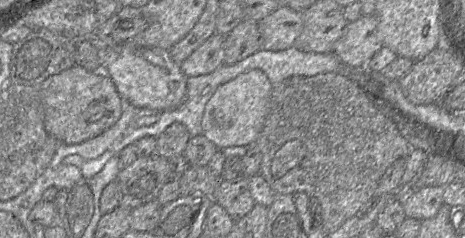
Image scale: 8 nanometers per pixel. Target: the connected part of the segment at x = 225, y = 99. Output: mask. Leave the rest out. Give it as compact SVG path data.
M252 69L220 85L206 103L202 134L218 149L253 145L268 115L272 89L268 77L260 69Z

